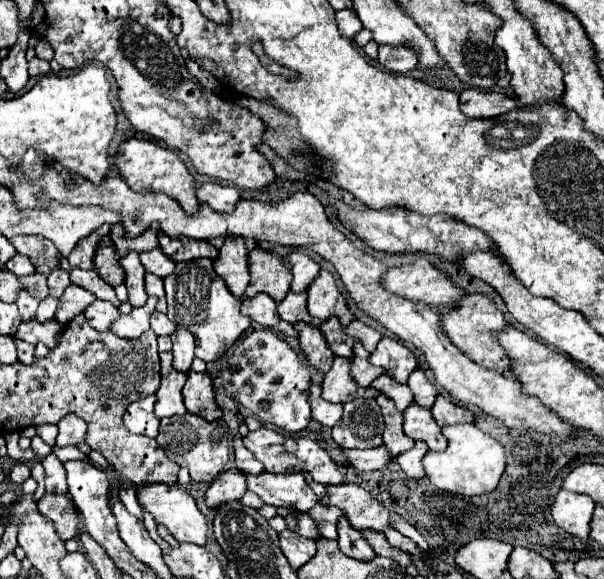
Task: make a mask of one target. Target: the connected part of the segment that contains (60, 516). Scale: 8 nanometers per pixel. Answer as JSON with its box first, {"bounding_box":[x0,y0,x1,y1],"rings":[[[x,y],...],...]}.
{"bounding_box":[38,495,80,541],"rings":[[[44,495],[38,503],[38,511],[54,523],[56,533],[68,541],[74,539],[78,533],[78,525],[80,525],[80,515],[72,503],[70,497],[62,497],[62,495]]]}

